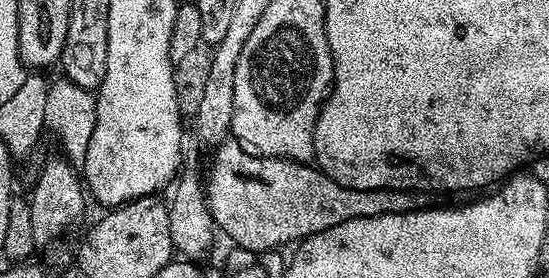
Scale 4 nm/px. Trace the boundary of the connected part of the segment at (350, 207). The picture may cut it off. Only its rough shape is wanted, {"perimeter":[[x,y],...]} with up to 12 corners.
{"perimeter":[[214,148],[214,226],[271,253],[341,221],[418,211],[426,194],[358,191],[318,166]]}

